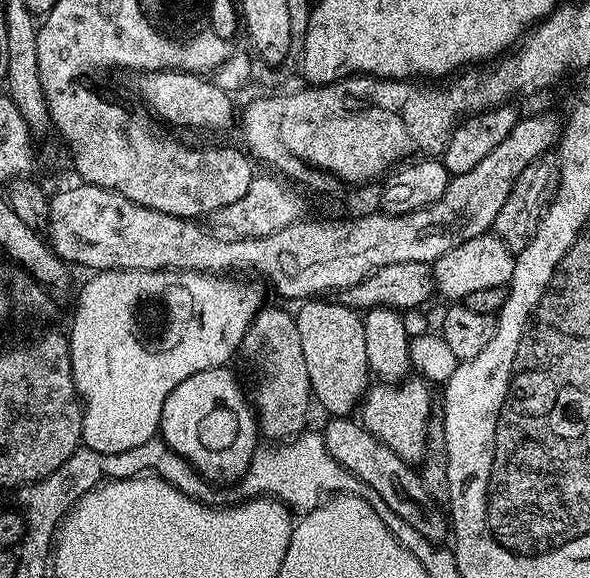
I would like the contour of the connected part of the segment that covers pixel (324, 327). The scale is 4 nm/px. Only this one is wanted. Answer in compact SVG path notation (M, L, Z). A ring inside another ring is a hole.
M314 297L302 302L298 311L295 311L299 341L303 345L303 361L307 361L307 377L312 398L321 402L326 416L352 416L358 410L359 404L365 397L365 392L371 386L371 372L367 359L367 340L363 333L364 318L354 308L346 303L334 301L328 303L328 298Z

